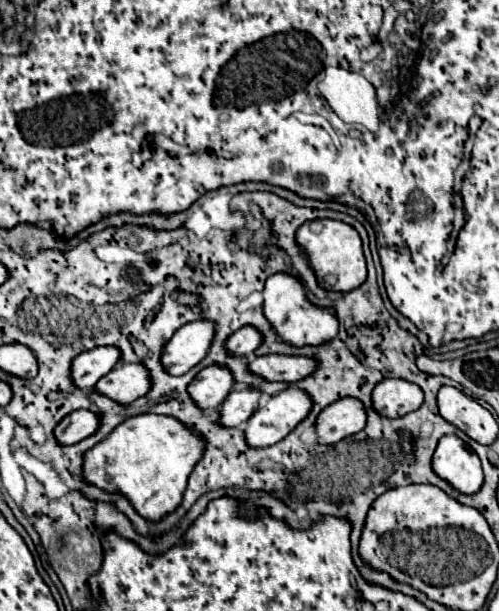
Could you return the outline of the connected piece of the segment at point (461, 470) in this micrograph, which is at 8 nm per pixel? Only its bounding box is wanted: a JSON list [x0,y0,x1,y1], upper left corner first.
[431,437,483,495]

